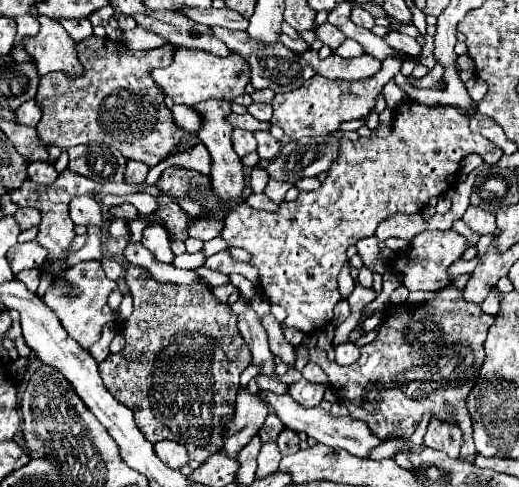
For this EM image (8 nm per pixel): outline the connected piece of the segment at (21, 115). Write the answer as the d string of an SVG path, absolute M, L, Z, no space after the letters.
M32 99L28 103L22 103L22 107L16 109L16 119L22 125L32 125L34 127L40 121L40 117L42 117L42 111L40 111L36 99Z

